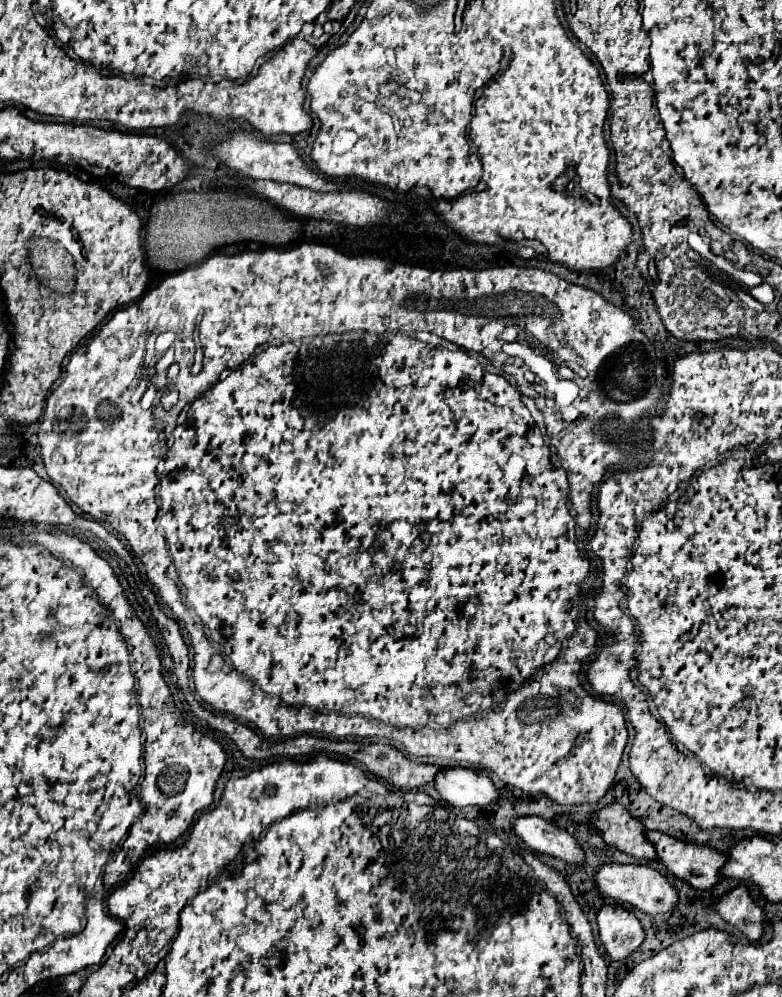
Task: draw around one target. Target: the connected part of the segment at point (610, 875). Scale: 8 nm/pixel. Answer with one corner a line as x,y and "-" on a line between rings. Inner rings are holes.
604,864
596,876
596,884
598,888
608,894
610,898
624,902
636,910
642,910
646,914
662,914
662,912
670,912
676,908
678,904
678,890
674,888
674,884
662,876
658,870
648,868
648,866
638,866
638,864

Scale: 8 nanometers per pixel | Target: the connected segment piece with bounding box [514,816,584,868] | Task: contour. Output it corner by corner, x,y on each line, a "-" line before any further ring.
522,816
514,820
514,832
538,854
554,856
576,868
584,866
584,850
566,830
538,816

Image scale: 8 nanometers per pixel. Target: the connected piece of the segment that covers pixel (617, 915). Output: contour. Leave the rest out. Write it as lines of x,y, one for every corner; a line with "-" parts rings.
602,906
598,912
600,940
612,960
624,960
644,942
640,920
622,906

